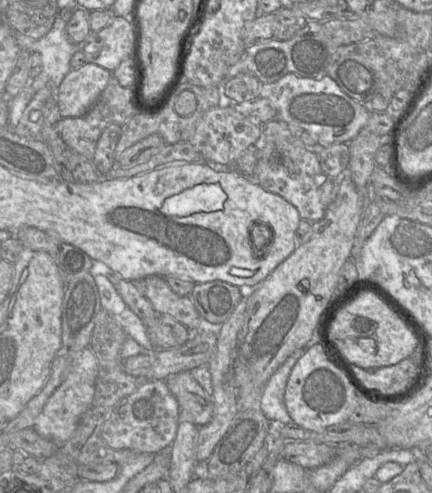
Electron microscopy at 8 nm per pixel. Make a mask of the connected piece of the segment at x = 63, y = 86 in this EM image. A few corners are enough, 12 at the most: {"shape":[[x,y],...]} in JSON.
{"shape":[[93,63],[71,69],[57,88],[63,118],[97,102],[112,72]]}

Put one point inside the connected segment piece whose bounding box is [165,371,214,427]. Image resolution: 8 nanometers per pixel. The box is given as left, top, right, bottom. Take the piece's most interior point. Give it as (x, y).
(196, 405)

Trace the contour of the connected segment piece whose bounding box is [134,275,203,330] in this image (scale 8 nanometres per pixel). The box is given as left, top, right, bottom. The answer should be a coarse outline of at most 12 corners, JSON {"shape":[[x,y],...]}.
{"shape":[[164,277],[134,283],[159,314],[190,330],[203,319],[190,296],[175,293]]}

